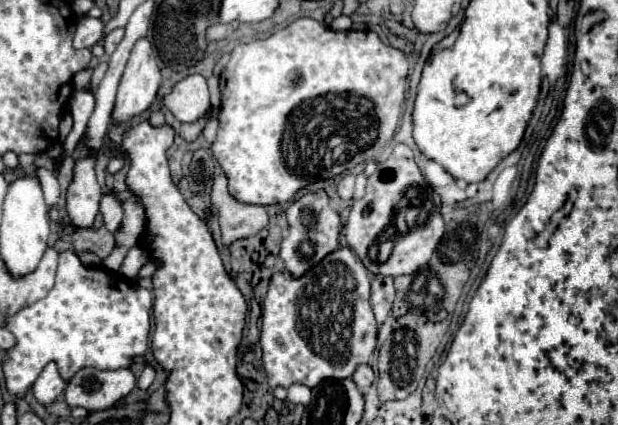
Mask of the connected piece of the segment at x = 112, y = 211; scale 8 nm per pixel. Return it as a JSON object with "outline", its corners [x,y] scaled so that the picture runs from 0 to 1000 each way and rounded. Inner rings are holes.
{"outline":[[[165,459],[162,501],[168,506],[168,529],[175,544],[188,544],[197,520],[197,473],[181,459]]]}

